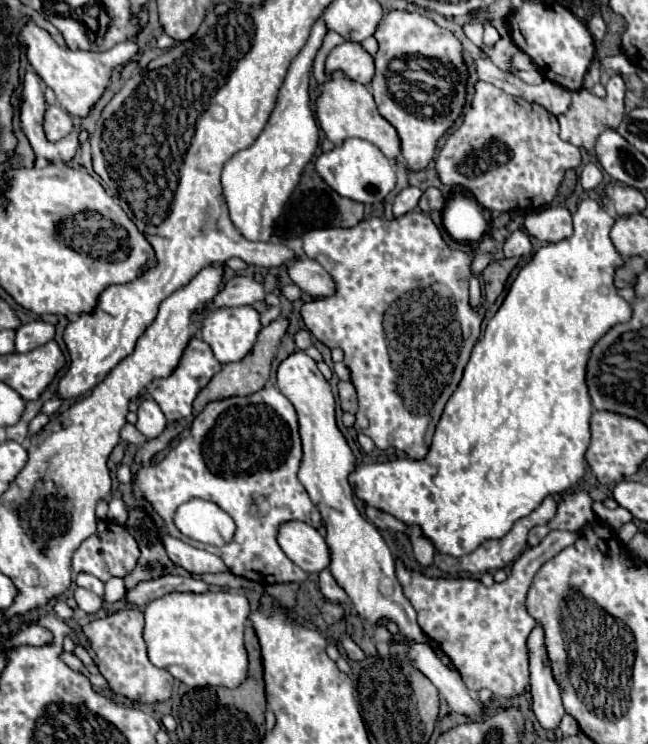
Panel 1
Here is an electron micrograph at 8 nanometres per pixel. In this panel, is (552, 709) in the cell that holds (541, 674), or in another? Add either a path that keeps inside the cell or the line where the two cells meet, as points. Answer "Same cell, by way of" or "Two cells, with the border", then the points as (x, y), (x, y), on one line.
Same cell, by way of (546, 701)

